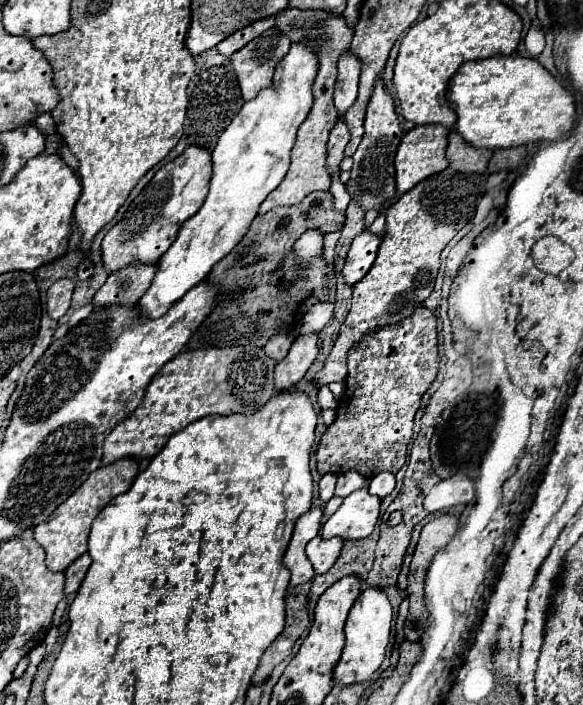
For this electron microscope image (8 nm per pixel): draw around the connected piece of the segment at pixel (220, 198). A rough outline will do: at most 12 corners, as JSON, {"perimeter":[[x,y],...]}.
{"perimeter":[[292,44],[274,84],[212,150],[202,208],[138,300],[162,316],[246,234],[288,172],[316,54]]}

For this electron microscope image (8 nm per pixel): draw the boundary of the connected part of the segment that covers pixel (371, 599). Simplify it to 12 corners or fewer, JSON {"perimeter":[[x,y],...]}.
{"perimeter":[[364,586],[352,606],[336,684],[368,680],[384,662],[392,606]]}

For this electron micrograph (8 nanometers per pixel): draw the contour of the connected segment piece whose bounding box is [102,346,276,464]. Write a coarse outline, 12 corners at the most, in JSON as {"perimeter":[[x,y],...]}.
{"perimeter":[[182,350],[106,436],[102,464],[152,458],[202,416],[254,412],[276,362]]}

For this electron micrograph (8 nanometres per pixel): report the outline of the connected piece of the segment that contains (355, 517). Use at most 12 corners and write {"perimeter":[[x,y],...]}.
{"perimeter":[[366,488],[344,498],[322,526],[322,540],[370,536],[380,498]]}

